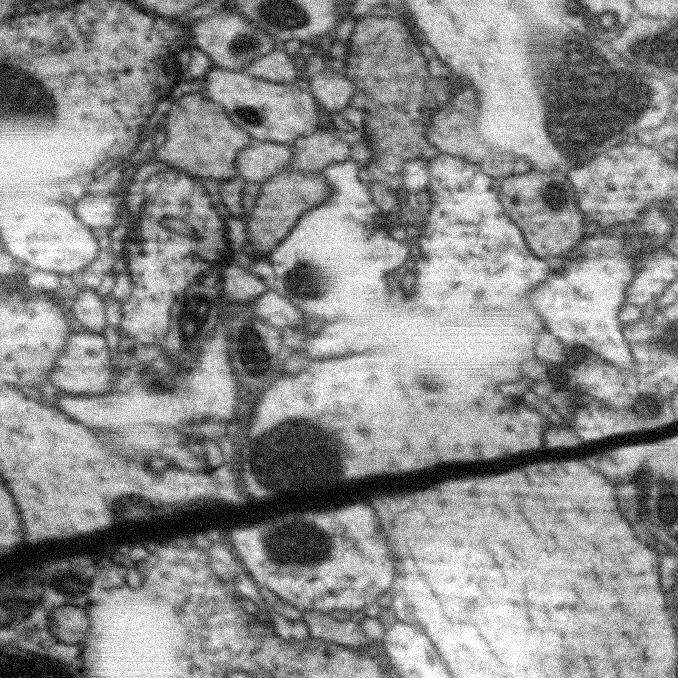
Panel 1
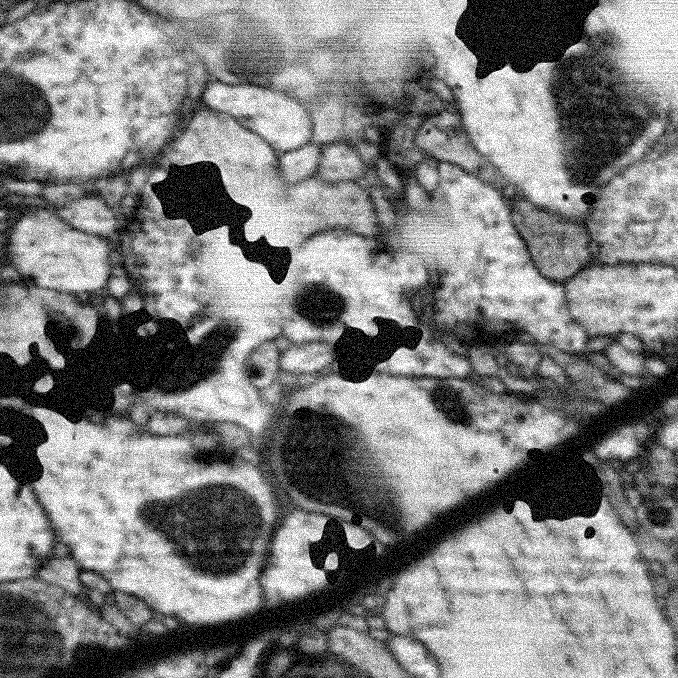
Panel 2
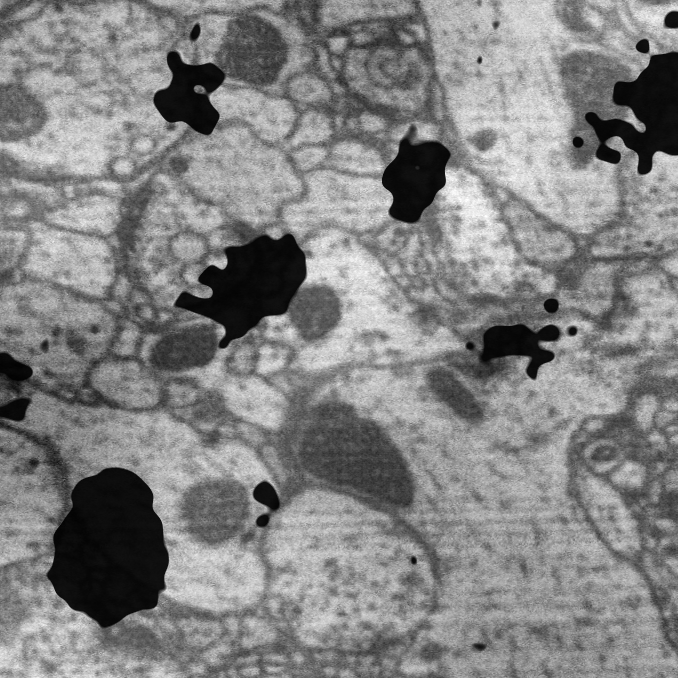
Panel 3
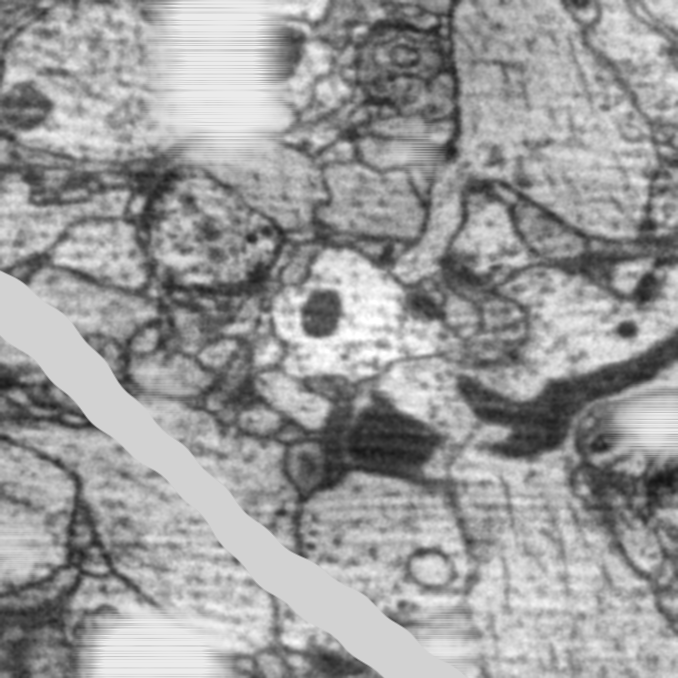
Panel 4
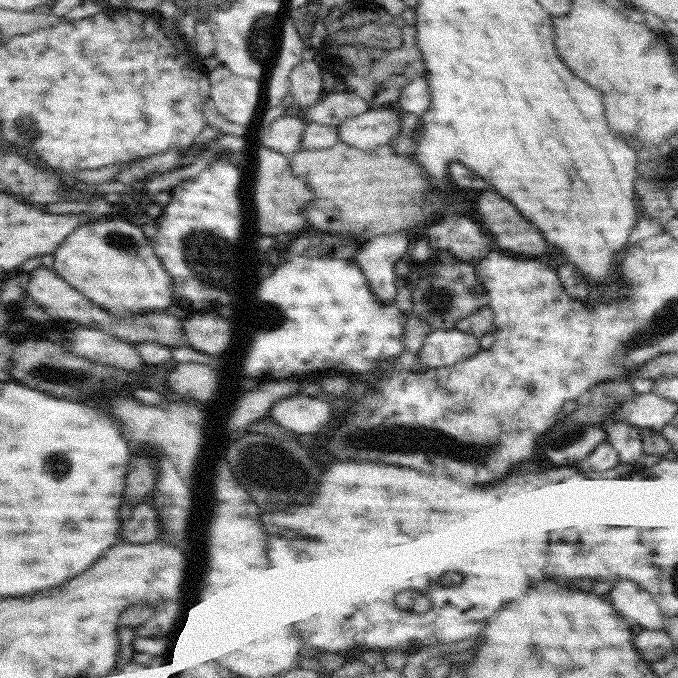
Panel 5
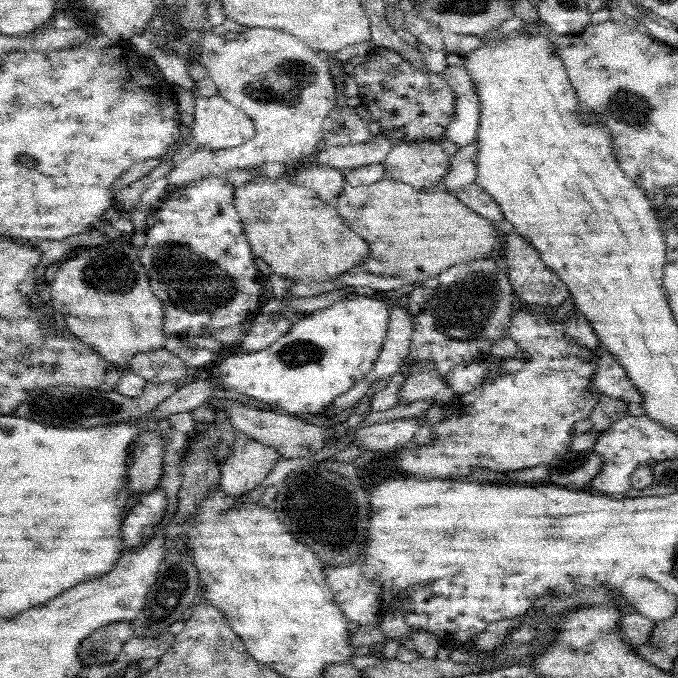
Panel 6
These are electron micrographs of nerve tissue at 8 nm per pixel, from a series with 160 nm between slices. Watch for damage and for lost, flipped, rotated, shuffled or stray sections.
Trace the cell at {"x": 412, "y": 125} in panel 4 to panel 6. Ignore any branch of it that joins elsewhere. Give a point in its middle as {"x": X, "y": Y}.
{"x": 351, "y": 157}

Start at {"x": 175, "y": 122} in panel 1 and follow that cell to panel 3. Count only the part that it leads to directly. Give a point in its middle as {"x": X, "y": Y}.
{"x": 259, "y": 177}

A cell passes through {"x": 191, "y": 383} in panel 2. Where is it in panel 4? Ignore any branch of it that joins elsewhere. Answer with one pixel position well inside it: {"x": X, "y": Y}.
{"x": 311, "y": 411}

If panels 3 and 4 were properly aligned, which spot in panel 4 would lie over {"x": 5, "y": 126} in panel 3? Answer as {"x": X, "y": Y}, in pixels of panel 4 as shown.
{"x": 18, "y": 110}

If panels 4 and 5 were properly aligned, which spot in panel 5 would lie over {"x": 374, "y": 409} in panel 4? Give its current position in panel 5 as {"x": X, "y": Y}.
{"x": 336, "y": 404}

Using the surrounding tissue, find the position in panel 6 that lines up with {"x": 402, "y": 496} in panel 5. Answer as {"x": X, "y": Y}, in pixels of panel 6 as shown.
{"x": 418, "y": 513}

